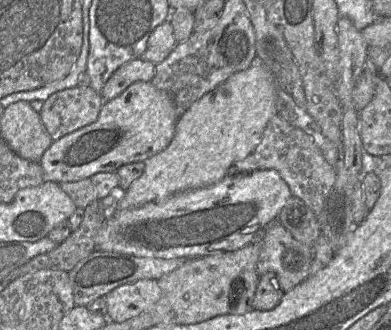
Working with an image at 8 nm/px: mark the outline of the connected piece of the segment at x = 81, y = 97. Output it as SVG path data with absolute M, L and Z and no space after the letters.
M90 86L66 88L44 101L40 119L54 141L95 122L104 102Z

